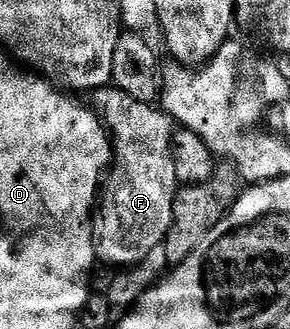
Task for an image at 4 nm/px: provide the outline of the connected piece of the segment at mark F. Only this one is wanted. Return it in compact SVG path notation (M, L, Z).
M110 84L92 91L92 109L105 124L113 143L113 161L107 174L107 181L99 195L93 215L93 247L97 262L105 266L132 268L147 260L147 256L162 249L165 237L173 226L173 201L177 199L179 183L175 176L173 159L173 135L175 123L164 110L156 105L135 100L127 92Z

